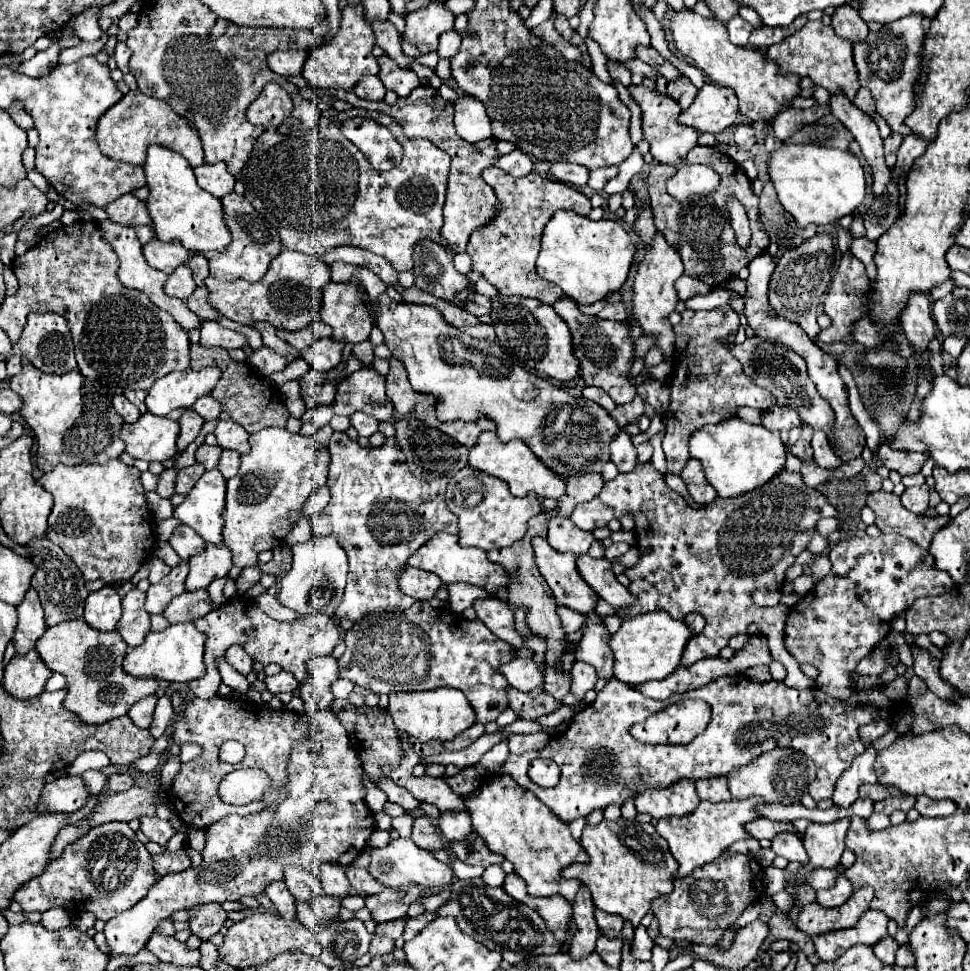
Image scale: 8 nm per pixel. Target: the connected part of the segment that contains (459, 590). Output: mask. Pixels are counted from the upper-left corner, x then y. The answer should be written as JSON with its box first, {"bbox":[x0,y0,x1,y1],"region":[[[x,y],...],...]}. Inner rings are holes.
{"bbox":[447,583,487,615],"region":[[[453,583],[453,585],[447,585],[447,591],[449,591],[449,609],[457,615],[461,615],[467,607],[471,607],[471,603],[479,597],[487,597],[487,593],[475,585],[469,585],[469,583]]]}

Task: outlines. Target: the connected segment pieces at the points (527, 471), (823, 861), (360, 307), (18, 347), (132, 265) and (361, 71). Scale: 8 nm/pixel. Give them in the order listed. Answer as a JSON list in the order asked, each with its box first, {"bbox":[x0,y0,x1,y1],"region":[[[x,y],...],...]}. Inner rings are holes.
[{"bbox":[469,431,567,499],"region":[[[491,431],[481,433],[477,445],[469,449],[469,465],[509,483],[509,489],[515,497],[523,497],[529,491],[535,491],[539,497],[559,499],[565,491],[565,485],[567,485],[567,481],[559,473],[551,471],[541,459],[537,459],[535,453],[521,439],[513,439],[509,443],[503,443],[499,439],[499,435],[495,435]]]},{"bbox":[803,819,849,869],"region":[[[839,819],[827,825],[809,823],[803,845],[809,855],[809,865],[831,869],[839,863],[841,853],[845,849],[845,835],[849,831],[849,819]]]},{"bbox":[321,283,371,343],"region":[[[327,283],[323,287],[321,321],[333,327],[333,339],[361,343],[371,333],[371,311],[359,299],[359,287],[353,283]]]},{"bbox":[7,311,77,377],"region":[[[37,311],[31,313],[27,319],[27,325],[21,333],[21,339],[13,345],[13,357],[7,361],[7,375],[13,377],[21,371],[21,357],[27,357],[37,369],[47,373],[67,373],[77,367],[75,355],[73,355],[73,339],[69,331],[69,323],[51,311]]]},{"bbox":[99,221,201,331],"region":[[[103,221],[99,227],[101,227],[101,231],[103,231],[103,237],[107,239],[107,243],[113,247],[113,251],[115,251],[117,257],[119,257],[119,263],[121,263],[121,265],[119,265],[117,277],[119,277],[119,281],[121,281],[125,287],[143,291],[157,307],[161,307],[163,311],[171,313],[171,315],[175,317],[175,321],[177,321],[185,331],[189,331],[189,329],[201,325],[201,323],[199,323],[199,317],[197,317],[193,311],[187,309],[185,301],[171,299],[169,295],[165,295],[163,283],[165,283],[167,275],[165,275],[163,271],[159,271],[159,269],[153,269],[153,267],[145,261],[143,249],[141,249],[141,245],[139,245],[139,239],[137,239],[137,233],[135,233],[133,227],[123,227],[123,225],[117,225],[117,223],[111,223],[111,221]]]},{"bbox":[303,5,377,89],"region":[[[347,5],[341,11],[341,27],[339,31],[323,45],[315,47],[313,53],[307,57],[303,67],[303,77],[309,81],[311,87],[317,89],[353,89],[363,75],[377,75],[377,59],[373,57],[371,49],[375,45],[375,37],[371,25],[365,19],[365,11],[361,5]]]}]

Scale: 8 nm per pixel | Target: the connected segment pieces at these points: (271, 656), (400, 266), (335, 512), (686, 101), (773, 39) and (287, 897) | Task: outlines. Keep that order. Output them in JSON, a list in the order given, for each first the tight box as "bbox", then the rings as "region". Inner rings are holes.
[{"bbox":[189,595,339,699],"region":[[[241,595],[231,597],[217,611],[211,611],[209,615],[195,621],[195,627],[207,635],[207,641],[205,641],[205,667],[207,667],[207,671],[201,679],[191,681],[189,689],[201,699],[215,697],[217,687],[221,683],[219,671],[209,671],[209,669],[213,669],[215,659],[225,655],[227,647],[231,647],[235,643],[241,645],[249,653],[251,659],[261,661],[263,665],[277,663],[285,671],[289,671],[299,683],[303,683],[303,679],[307,677],[307,659],[313,659],[317,655],[331,655],[331,651],[335,649],[335,645],[339,641],[339,629],[331,627],[331,623],[333,623],[331,617],[327,617],[323,613],[299,617],[291,623],[275,621],[267,613],[263,613],[253,599],[241,597]]]},{"bbox":[239,107,449,271],"region":[[[333,107],[325,109],[321,113],[321,119],[317,127],[311,129],[311,135],[305,137],[293,137],[293,135],[281,135],[275,129],[265,131],[255,147],[253,147],[253,157],[251,161],[243,167],[239,179],[245,183],[245,197],[247,201],[265,217],[267,223],[271,223],[279,235],[281,243],[287,249],[303,251],[309,255],[323,255],[335,247],[343,245],[353,245],[367,249],[375,255],[385,257],[397,271],[409,271],[413,269],[413,247],[419,239],[433,239],[441,243],[443,247],[447,245],[445,239],[441,237],[439,229],[443,225],[443,203],[445,203],[445,189],[447,189],[447,173],[449,173],[449,155],[435,147],[429,139],[407,139],[403,135],[403,129],[395,119],[391,119],[385,113],[379,111],[365,111],[357,109],[353,111],[343,111],[337,113]],[[361,115],[361,117],[371,117],[377,123],[385,125],[393,137],[403,145],[405,155],[399,167],[379,173],[377,169],[367,163],[367,159],[357,151],[357,147],[351,147],[351,141],[343,137],[341,133],[341,123],[347,117]]]},{"bbox":[313,431,459,621],"region":[[[335,431],[327,449],[331,453],[331,465],[327,477],[327,485],[331,489],[331,501],[323,509],[323,513],[313,519],[313,535],[329,535],[329,533],[335,535],[349,559],[347,587],[343,601],[335,611],[335,617],[339,619],[347,617],[349,621],[357,621],[373,611],[411,607],[415,599],[399,591],[395,575],[403,569],[409,555],[413,555],[435,533],[455,533],[455,535],[459,533],[459,525],[455,523],[455,513],[449,511],[445,501],[447,477],[439,477],[433,481],[415,477],[409,471],[405,463],[405,455],[397,445],[395,437],[387,437],[381,447],[361,447],[357,441],[351,441],[345,433]]]},{"bbox":[657,77,699,111],"region":[[[657,77],[657,91],[667,93],[669,97],[673,97],[683,111],[695,101],[695,95],[699,93],[699,89],[687,77],[677,79],[675,83],[667,83],[667,79]]]},{"bbox":[749,15,807,49],"region":[[[803,15],[803,17],[799,17],[795,23],[791,23],[791,25],[787,25],[787,27],[757,27],[757,29],[753,29],[753,33],[751,33],[751,39],[749,39],[749,45],[759,45],[761,49],[765,49],[765,47],[769,47],[769,45],[773,45],[773,43],[779,43],[779,41],[783,41],[787,35],[791,35],[791,33],[795,33],[803,23],[807,21],[807,17]]]},{"bbox":[265,881,295,919],"region":[[[273,881],[265,887],[265,895],[273,901],[273,905],[277,907],[277,911],[281,913],[281,917],[285,919],[295,919],[295,899],[291,897],[291,893],[287,891],[283,881]]]}]

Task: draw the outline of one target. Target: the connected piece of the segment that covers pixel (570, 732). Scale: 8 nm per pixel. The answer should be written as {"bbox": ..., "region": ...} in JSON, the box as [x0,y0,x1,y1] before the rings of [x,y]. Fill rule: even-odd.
{"bbox":[501,675,901,823],"region":[[[725,675],[689,693],[677,695],[677,699],[679,697],[703,699],[711,707],[709,727],[689,745],[639,743],[629,729],[645,721],[651,713],[671,705],[673,699],[649,699],[613,677],[599,691],[597,699],[571,719],[569,729],[551,737],[549,745],[541,751],[541,757],[553,759],[561,769],[561,779],[553,789],[543,789],[529,779],[527,769],[533,761],[531,753],[509,755],[501,771],[507,771],[517,783],[533,791],[565,823],[571,823],[581,815],[589,815],[593,809],[605,809],[609,803],[621,805],[647,787],[667,787],[683,777],[697,781],[701,777],[727,775],[731,769],[747,765],[763,751],[793,747],[815,761],[817,777],[809,785],[809,793],[818,803],[832,797],[837,779],[851,767],[853,759],[863,753],[863,743],[855,727],[873,723],[875,719],[893,721],[901,715],[898,704],[886,696],[884,686],[870,690],[856,688],[847,701],[839,701],[817,687],[795,689],[777,681],[755,683],[747,679],[747,675]]]}

